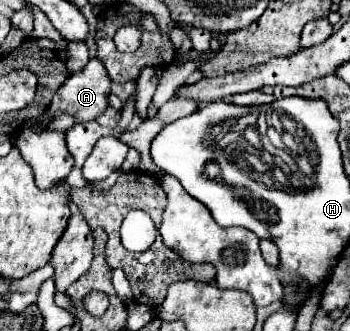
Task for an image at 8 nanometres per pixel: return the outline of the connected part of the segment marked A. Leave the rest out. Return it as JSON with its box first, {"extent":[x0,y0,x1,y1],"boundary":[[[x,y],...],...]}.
{"extent":[47,57,111,123],"boundary":[[[95,57],[89,59],[87,69],[71,73],[63,85],[55,91],[47,113],[51,117],[59,113],[69,113],[77,123],[97,119],[109,105],[107,97],[111,95],[111,79],[103,63]]]}

